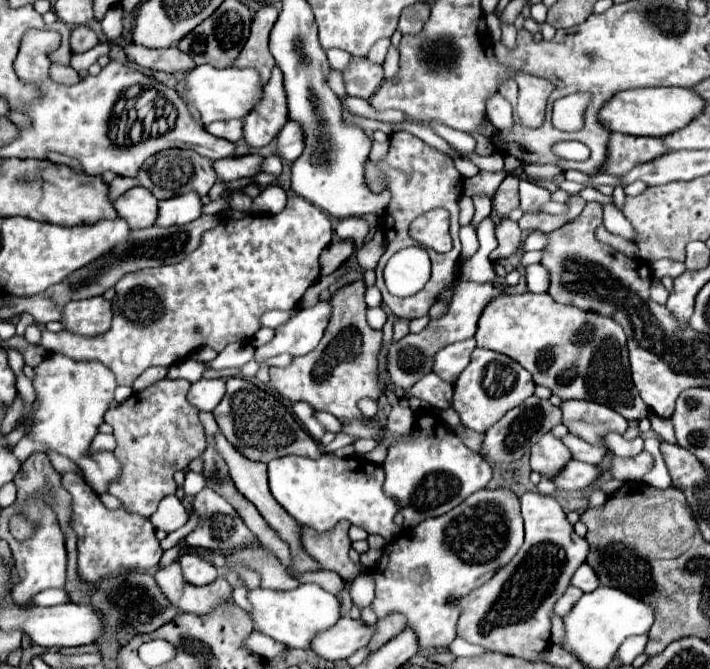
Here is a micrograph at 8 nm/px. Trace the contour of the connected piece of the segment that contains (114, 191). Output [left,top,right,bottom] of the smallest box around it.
[110,176,138,200]

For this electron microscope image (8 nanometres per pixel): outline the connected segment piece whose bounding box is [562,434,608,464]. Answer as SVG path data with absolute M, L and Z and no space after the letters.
M568 434L566 438L562 438L562 442L566 442L566 446L570 448L574 460L600 464L608 456L608 448L604 444L590 444L590 442L586 442L574 434Z

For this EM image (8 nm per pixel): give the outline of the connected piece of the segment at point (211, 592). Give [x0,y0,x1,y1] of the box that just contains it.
[154,562,232,616]

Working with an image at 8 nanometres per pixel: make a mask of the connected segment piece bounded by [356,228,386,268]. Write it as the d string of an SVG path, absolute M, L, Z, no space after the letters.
M378 228L376 234L374 234L374 238L372 238L370 242L366 242L362 248L358 248L358 252L356 252L358 262L360 262L364 268L376 268L376 262L378 262L380 256L384 254L384 246L386 246L386 242L384 242L384 232L382 232L382 228Z

